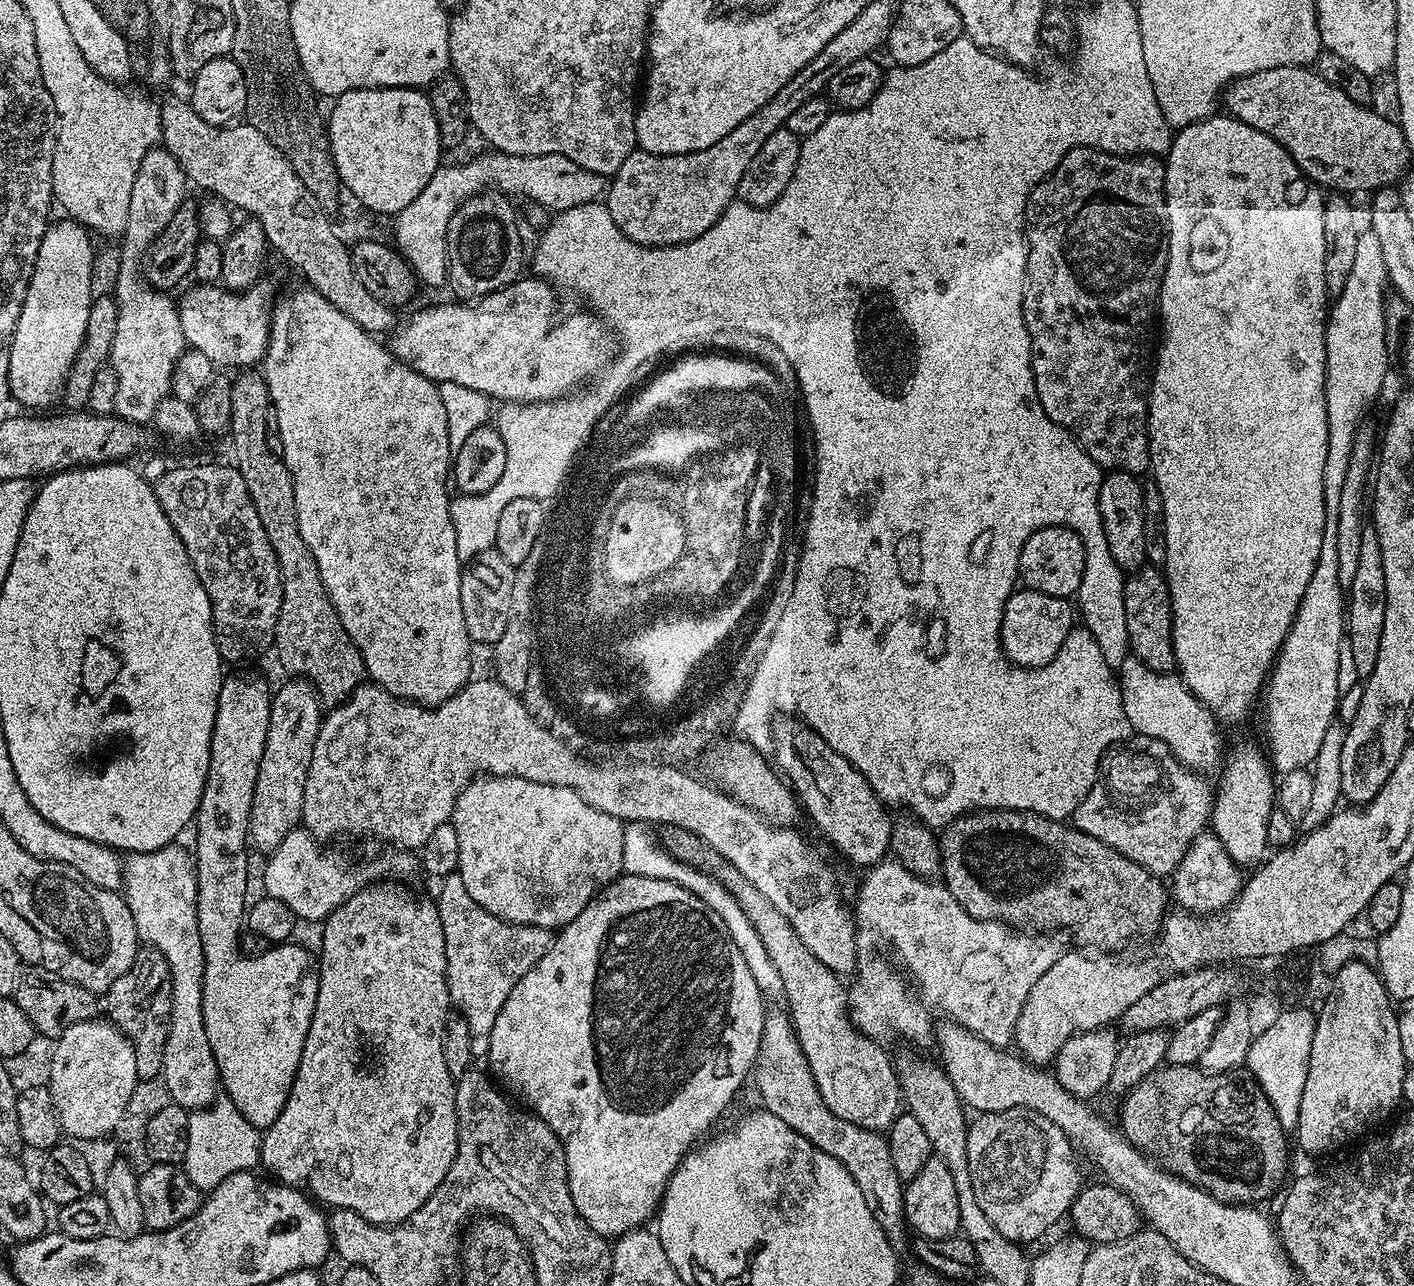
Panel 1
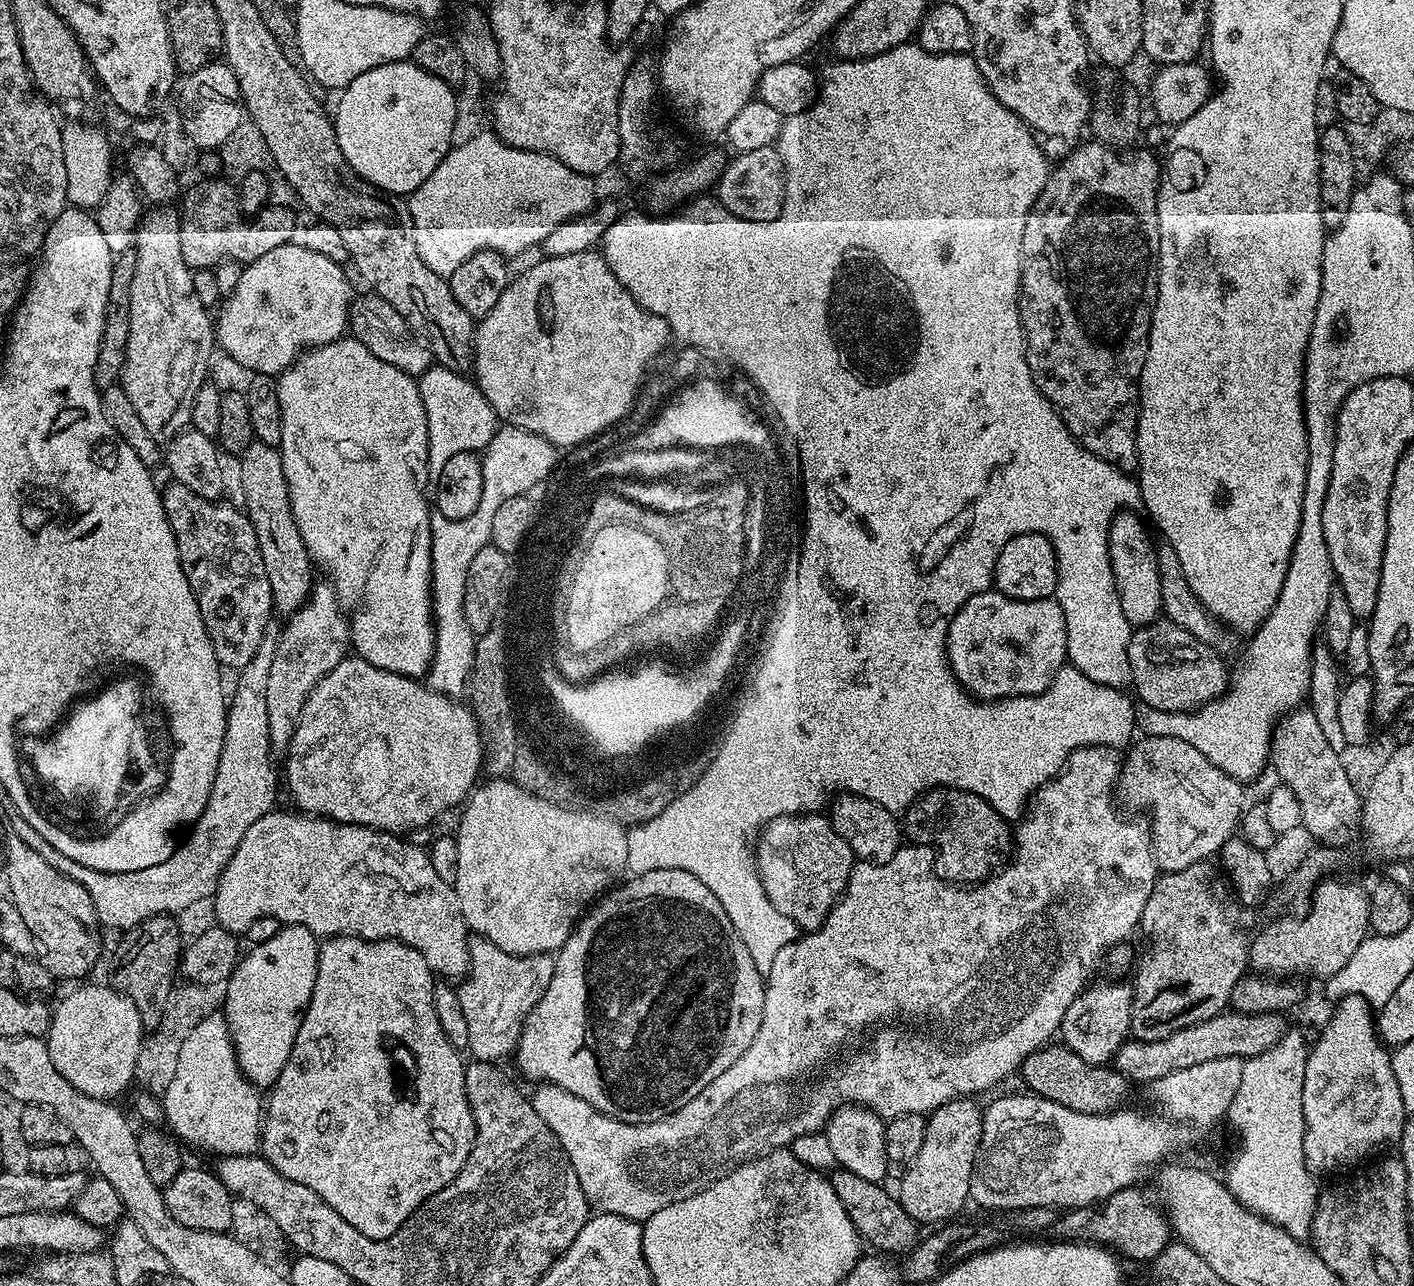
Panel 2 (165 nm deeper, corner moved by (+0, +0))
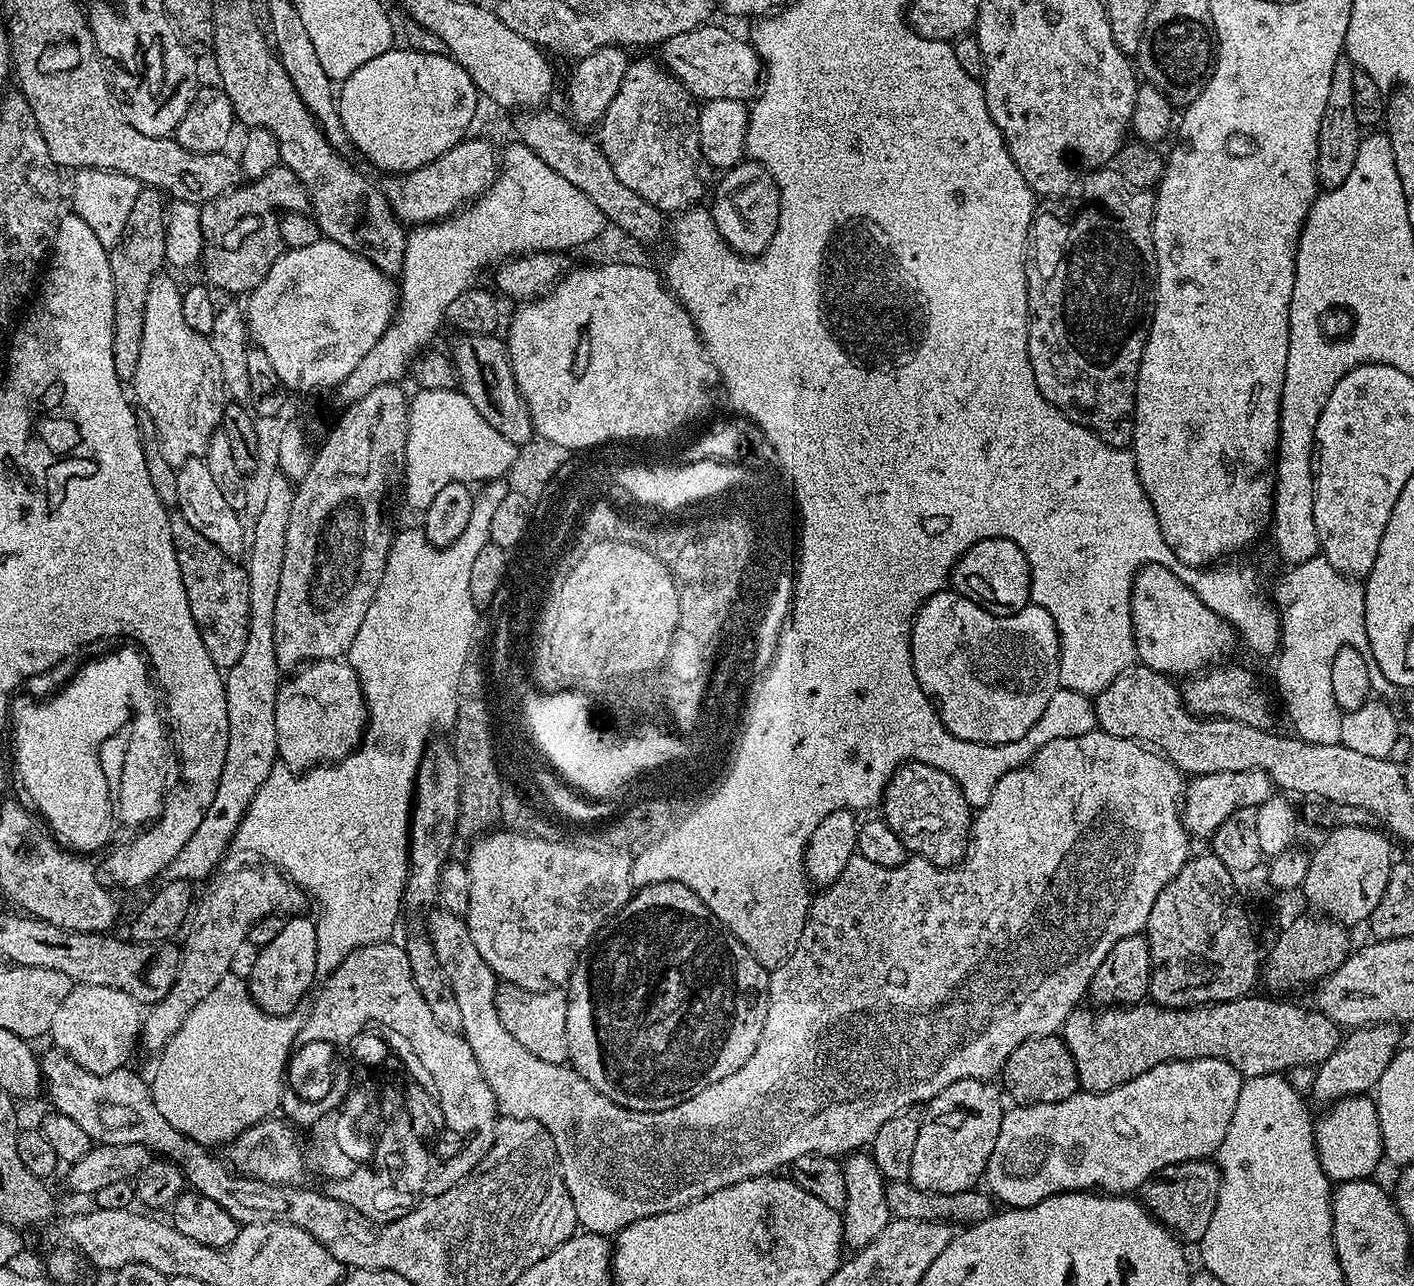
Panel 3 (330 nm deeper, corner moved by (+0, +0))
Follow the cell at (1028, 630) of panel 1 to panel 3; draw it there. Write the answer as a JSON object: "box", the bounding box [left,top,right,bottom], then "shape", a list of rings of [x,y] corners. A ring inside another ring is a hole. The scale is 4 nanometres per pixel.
{"box":[912,590,1060,744],"shape":[[[941,590],[935,592],[924,605],[917,610],[912,622],[912,669],[928,699],[936,706],[936,711],[940,714],[940,721],[944,723],[944,728],[954,734],[954,738],[965,740],[966,742],[978,742],[979,744],[1009,744],[1018,742],[1042,718],[1046,706],[1050,706],[1050,698],[1060,687],[1060,635],[1054,626],[1054,618],[1046,614],[1042,606],[1034,602],[1029,602],[1022,610],[1011,612],[1008,616],[995,616],[992,612],[982,610],[970,598],[958,594],[954,590]]]}

